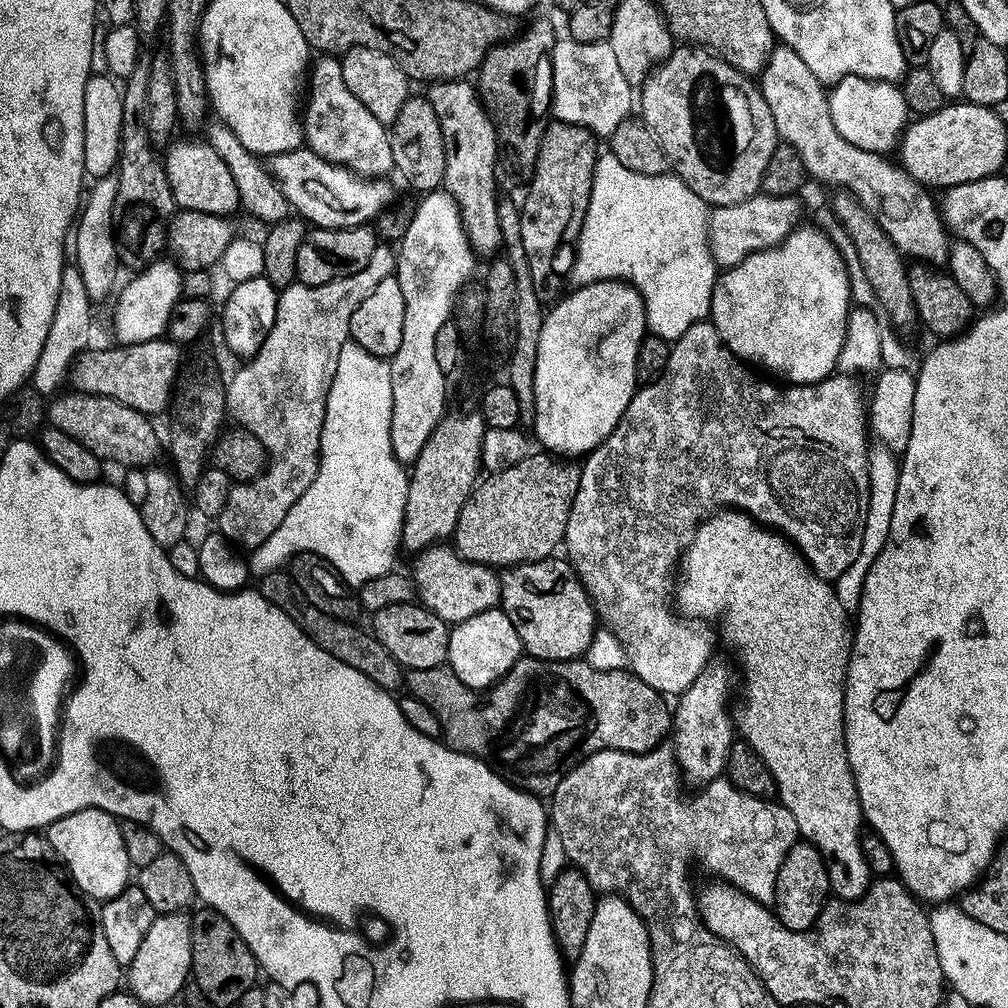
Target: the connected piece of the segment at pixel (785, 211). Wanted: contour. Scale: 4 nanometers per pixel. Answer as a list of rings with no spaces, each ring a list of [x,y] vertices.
[[[757,194],[746,202],[731,204],[729,208],[713,207],[708,217],[706,231],[712,259],[721,269],[727,270],[742,262],[750,254],[763,248],[774,248],[801,223],[800,204],[795,195],[767,196]]]

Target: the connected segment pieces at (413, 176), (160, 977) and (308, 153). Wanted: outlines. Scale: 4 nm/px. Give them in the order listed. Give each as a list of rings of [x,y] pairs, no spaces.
[[[409,95],[400,108],[398,118],[390,128],[389,140],[393,169],[416,190],[422,194],[437,191],[445,176],[446,154],[445,142],[442,140],[441,126],[434,114],[434,106],[430,106],[427,95]]]
[[[184,912],[162,913],[156,915],[150,930],[139,942],[138,952],[126,966],[126,988],[139,999],[144,1006],[162,1006],[168,1003],[180,991],[185,991],[184,983],[189,983],[192,975],[192,922]]]
[[[307,146],[267,157],[266,167],[276,179],[276,185],[282,190],[289,209],[301,220],[318,228],[359,228],[371,225],[373,223],[371,220],[379,212],[386,211],[396,196],[395,190],[387,184],[389,182],[387,179],[359,176],[357,172],[351,172],[343,164],[331,164],[329,160],[323,160]]]

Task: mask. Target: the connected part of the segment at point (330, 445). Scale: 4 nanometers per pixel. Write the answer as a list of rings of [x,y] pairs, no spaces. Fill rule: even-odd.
[[[351,342],[342,346],[338,354],[338,370],[326,398],[326,418],[320,439],[320,465],[314,482],[290,506],[282,526],[262,542],[262,546],[251,549],[246,563],[253,577],[265,576],[268,572],[283,569],[293,556],[301,552],[312,552],[326,564],[332,565],[337,577],[349,586],[359,586],[374,578],[393,571],[396,548],[401,547],[400,532],[404,529],[404,511],[408,493],[409,473],[394,454],[390,440],[390,418],[392,417],[392,366],[387,359],[362,350],[362,346]]]

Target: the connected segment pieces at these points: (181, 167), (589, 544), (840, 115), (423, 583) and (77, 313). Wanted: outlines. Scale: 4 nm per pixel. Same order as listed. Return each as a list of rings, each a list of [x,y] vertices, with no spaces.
[[[203,139],[180,140],[177,144],[169,143],[166,151],[168,151],[168,156],[163,157],[164,173],[168,175],[168,185],[177,209],[185,212],[205,212],[215,216],[231,217],[232,211],[240,208],[238,186],[234,186],[234,178],[230,175],[230,166],[226,166],[226,162],[222,162],[222,158],[218,158],[218,150],[214,150],[214,146],[210,146]]]
[[[711,322],[687,325],[682,335],[671,345],[671,349],[670,362],[663,374],[651,384],[637,387],[618,426],[599,446],[583,457],[584,464],[582,463],[580,468],[578,490],[574,494],[574,502],[570,506],[570,518],[566,522],[563,547],[568,548],[567,559],[571,561],[572,568],[588,592],[603,627],[612,631],[625,648],[627,667],[632,675],[665,697],[676,698],[691,686],[694,678],[698,678],[698,674],[702,674],[710,659],[707,642],[691,628],[693,625],[687,619],[678,618],[677,613],[670,607],[670,597],[674,592],[674,573],[682,559],[682,549],[687,545],[690,533],[701,520],[717,510],[739,510],[759,520],[769,529],[787,536],[800,549],[808,565],[823,580],[829,582],[839,580],[840,575],[858,558],[859,551],[862,550],[863,530],[867,527],[870,502],[868,477],[870,430],[866,421],[866,392],[865,389],[864,392],[860,389],[855,375],[833,374],[819,384],[794,384],[788,387],[781,386],[771,379],[759,380],[755,376],[757,373],[724,345],[718,330]]]
[[[843,76],[835,81],[828,92],[828,109],[838,134],[858,150],[888,154],[898,141],[910,120],[904,93],[895,83],[887,80],[867,80],[861,76]]]
[[[444,542],[432,544],[415,553],[413,560],[416,561],[412,564],[410,575],[419,603],[438,614],[438,618],[442,618],[448,625],[461,624],[466,622],[466,618],[474,618],[474,614],[482,614],[499,605],[501,577],[497,569],[463,560],[455,547]]]
[[[66,264],[62,270],[62,279],[58,288],[57,305],[54,310],[54,319],[50,324],[50,331],[46,334],[46,341],[42,346],[42,353],[38,356],[35,370],[30,377],[31,385],[41,395],[51,395],[64,379],[67,379],[73,361],[89,347],[92,332],[90,318],[90,300],[82,276],[74,264]]]

